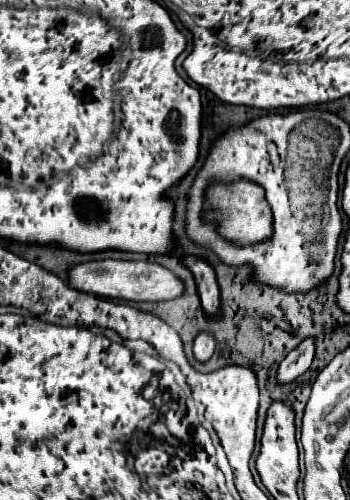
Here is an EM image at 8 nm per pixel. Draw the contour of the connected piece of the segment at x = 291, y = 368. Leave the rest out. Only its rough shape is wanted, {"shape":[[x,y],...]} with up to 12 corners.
{"shape":[[301,342],[279,364],[281,386],[295,380],[311,366],[315,344]]}

